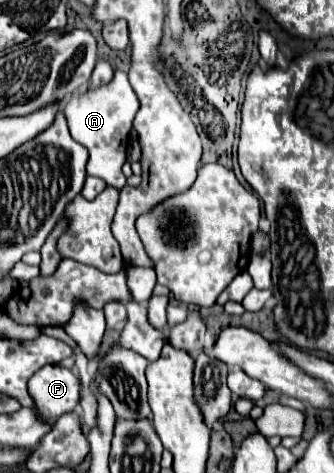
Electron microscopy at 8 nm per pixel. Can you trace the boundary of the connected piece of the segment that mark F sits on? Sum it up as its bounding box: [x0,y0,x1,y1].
[28,365,80,421]

